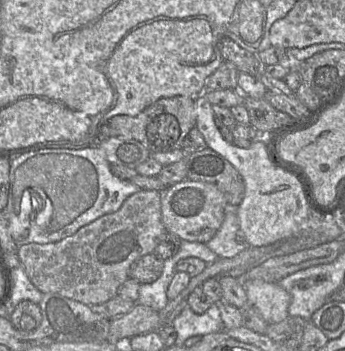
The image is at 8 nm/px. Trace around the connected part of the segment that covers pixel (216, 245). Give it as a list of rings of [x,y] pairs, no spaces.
[[[227,209],[219,230],[205,243],[219,258],[232,258],[247,247],[240,238],[239,220],[234,209]]]

